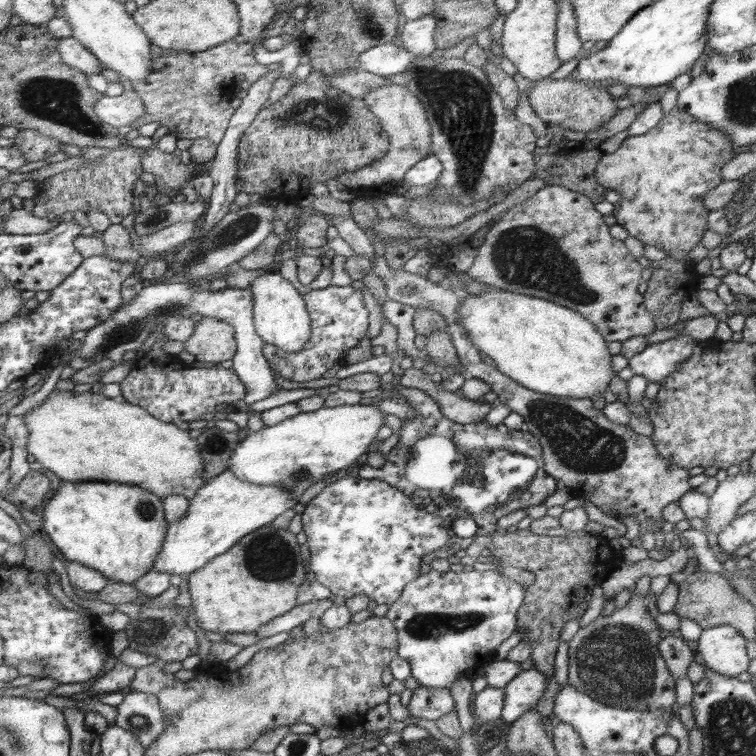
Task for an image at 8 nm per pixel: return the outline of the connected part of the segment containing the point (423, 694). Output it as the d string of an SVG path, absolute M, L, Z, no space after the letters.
M420 685L413 690L409 706L406 708L408 715L435 722L442 715L452 712L454 705L455 700L450 694L449 687L430 688Z

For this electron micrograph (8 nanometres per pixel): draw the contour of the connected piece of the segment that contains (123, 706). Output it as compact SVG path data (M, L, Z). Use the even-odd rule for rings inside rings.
M128 690L117 706L116 726L136 734L146 749L164 732L164 713L154 694Z

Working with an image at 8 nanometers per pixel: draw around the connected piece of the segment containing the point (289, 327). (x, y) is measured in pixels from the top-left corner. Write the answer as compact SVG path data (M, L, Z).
M272 267L261 271L256 279L247 287L255 299L254 321L256 333L263 338L265 344L271 344L284 351L300 351L311 340L312 328L310 312L302 300L302 294L280 276L280 272L272 272Z

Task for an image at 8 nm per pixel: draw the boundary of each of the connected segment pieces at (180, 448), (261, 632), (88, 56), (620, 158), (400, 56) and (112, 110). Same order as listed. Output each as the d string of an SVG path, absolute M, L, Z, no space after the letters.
M77 388L73 391L58 391L54 389L50 395L40 404L38 407L26 412L24 416L24 424L28 426L28 454L31 460L36 460L46 470L54 472L58 478L62 481L80 482L80 481L102 481L102 482L118 482L120 484L130 484L142 487L146 491L155 494L163 500L168 495L182 495L188 497L189 501L192 501L196 497L196 493L203 488L204 485L208 484L206 478L206 464L204 463L203 455L200 454L199 443L196 442L195 434L189 430L183 430L182 427L176 423L167 423L160 419L157 419L155 415L148 413L144 410L144 407L133 405L132 403L121 402L118 399L116 402L102 396L102 393L95 392L94 394L86 388Z
M312 600L306 602L302 606L296 606L292 610L260 625L258 631L255 632L258 638L268 638L280 632L290 632L296 626L304 624L306 620L314 616L321 618L325 610L328 610L333 605L332 600Z
M73 37L60 38L58 40L58 52L67 66L74 67L87 76L101 74L103 70L98 58Z
M674 107L646 134L628 135L615 152L603 153L596 166L596 179L607 190L621 194L621 202L614 204L612 212L616 224L626 228L628 234L641 240L644 246L655 246L675 259L688 261L688 265L695 266L696 262L686 258L686 254L700 242L706 230L706 217L710 210L706 210L702 198L712 188L724 182L721 176L722 166L732 160L734 155L734 146L724 136L724 132Z
M386 43L360 54L359 64L363 71L385 78L405 73L412 59L413 56L399 43Z
M119 74L124 93L121 96L110 97L104 94L95 105L95 114L104 124L114 128L131 126L143 114L143 105L132 91L132 82Z

